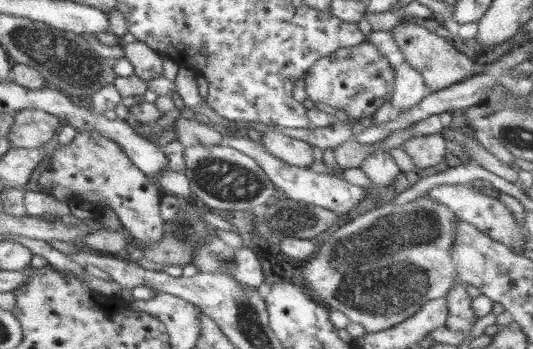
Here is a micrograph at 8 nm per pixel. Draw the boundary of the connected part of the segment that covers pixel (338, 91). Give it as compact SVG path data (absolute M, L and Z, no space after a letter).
M367 38L357 46L338 48L320 58L303 76L307 97L314 103L323 103L344 110L350 119L371 122L375 112L394 91L395 71L379 49Z

